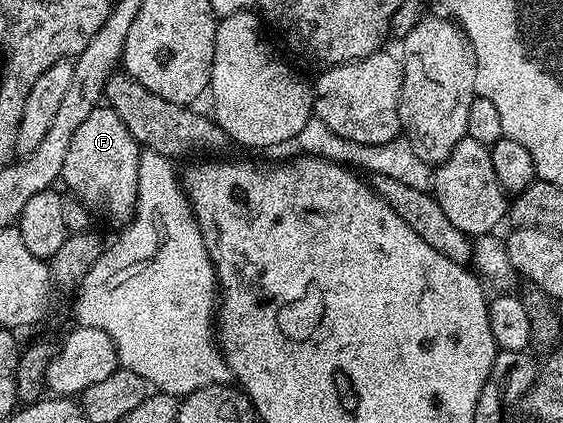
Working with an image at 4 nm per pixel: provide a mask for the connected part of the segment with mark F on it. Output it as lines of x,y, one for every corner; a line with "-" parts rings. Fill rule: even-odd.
99,106
80,122
76,134
72,134
72,146
64,157
64,170
61,183
70,187
69,195
86,205
91,213
111,220
117,226
125,226
134,218
138,206
138,187
140,186
140,154
142,148
128,134
128,126
120,122
109,106

